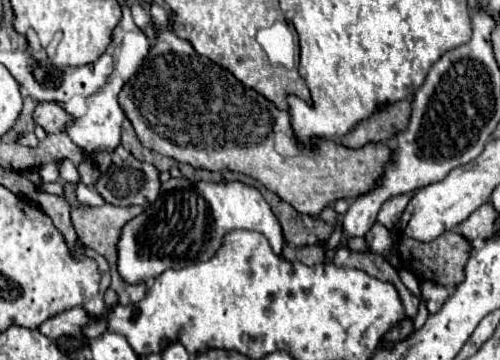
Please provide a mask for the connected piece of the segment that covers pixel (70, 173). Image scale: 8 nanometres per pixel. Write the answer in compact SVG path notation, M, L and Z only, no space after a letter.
M61 161L59 163L59 171L61 171L61 179L67 183L77 183L79 181L79 171L71 161Z

